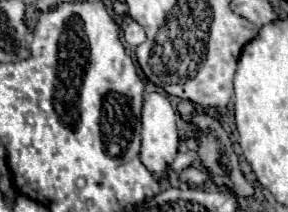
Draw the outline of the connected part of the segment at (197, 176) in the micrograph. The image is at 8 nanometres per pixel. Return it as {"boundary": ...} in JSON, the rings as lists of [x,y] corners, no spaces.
{"boundary":[[[187,166],[185,170],[179,172],[179,180],[189,186],[203,186],[209,180],[209,172],[205,172],[205,168]]]}

